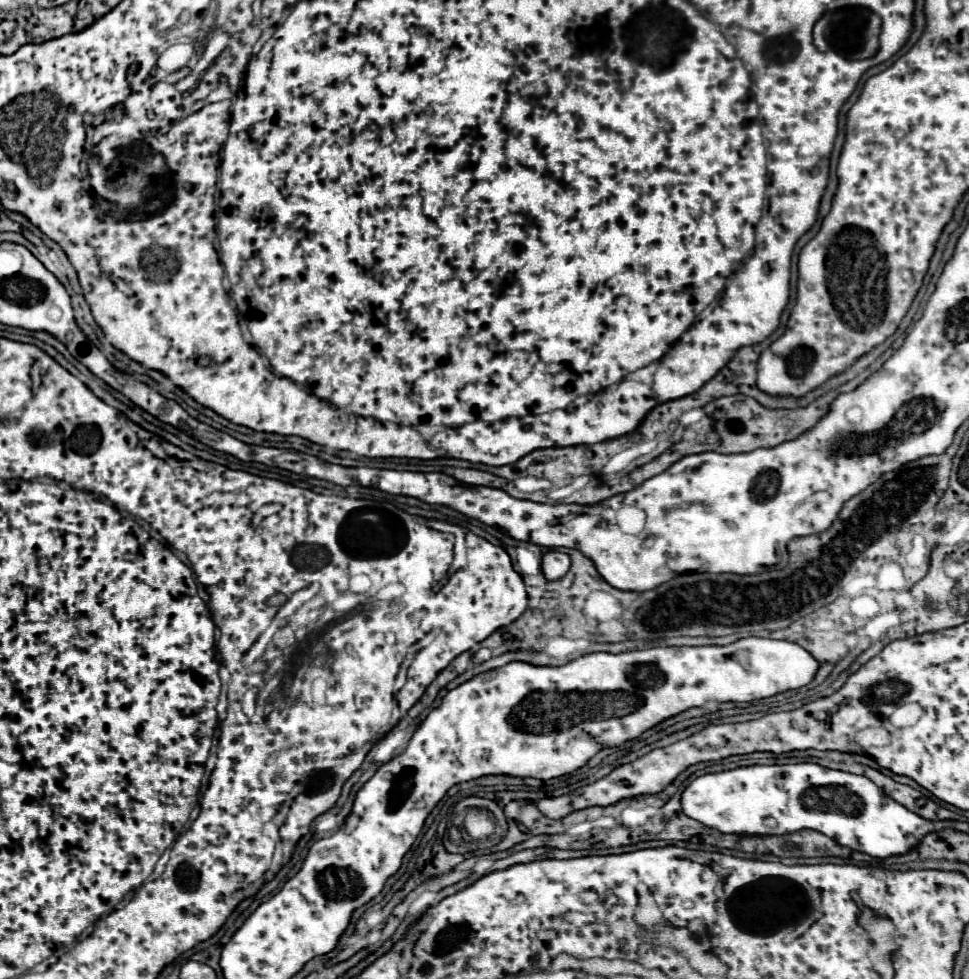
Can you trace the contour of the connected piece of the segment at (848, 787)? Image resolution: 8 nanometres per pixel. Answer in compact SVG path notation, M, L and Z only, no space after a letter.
M813 762L751 765L701 775L683 791L681 805L685 815L721 833L785 835L813 829L843 847L879 859L907 853L927 833L951 827L949 821L935 823L911 813L863 775L825 769Z

